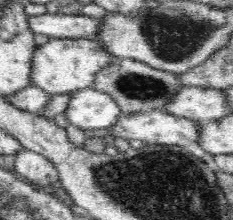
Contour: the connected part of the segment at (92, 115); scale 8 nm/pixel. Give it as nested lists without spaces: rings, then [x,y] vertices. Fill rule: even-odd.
[[[94,87],[71,93],[65,110],[69,123],[83,131],[111,129],[119,121],[119,114],[115,99]]]

